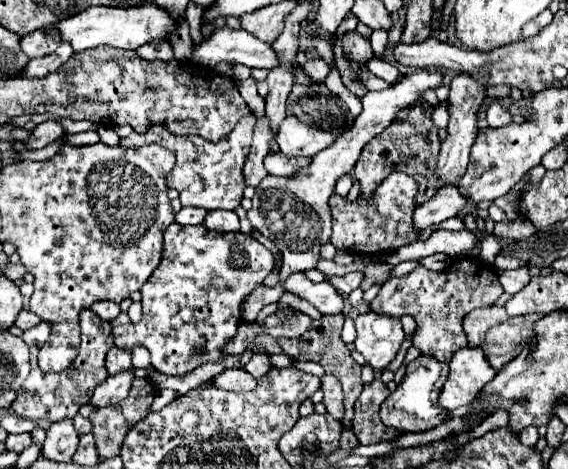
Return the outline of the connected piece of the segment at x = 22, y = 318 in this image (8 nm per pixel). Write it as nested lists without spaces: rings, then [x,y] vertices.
[[[22,309],[20,313],[18,313],[18,317],[16,317],[16,327],[20,327],[22,331],[26,331],[26,329],[30,329],[30,327],[34,327],[34,325],[38,325],[42,319],[38,317],[38,315],[34,315],[34,313],[30,313],[30,311],[26,311],[26,309]]]

